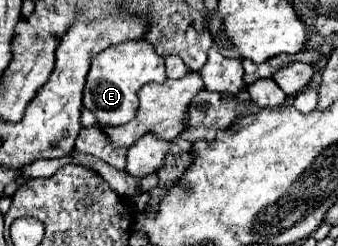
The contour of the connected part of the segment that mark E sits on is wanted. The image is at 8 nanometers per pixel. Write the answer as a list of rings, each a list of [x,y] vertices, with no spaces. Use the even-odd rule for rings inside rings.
[[[145,39],[117,43],[93,57],[87,85],[83,91],[83,105],[95,115],[99,125],[123,125],[135,117],[135,111],[139,107],[137,91],[147,83],[163,83],[165,79],[167,75],[163,57],[159,57]]]

